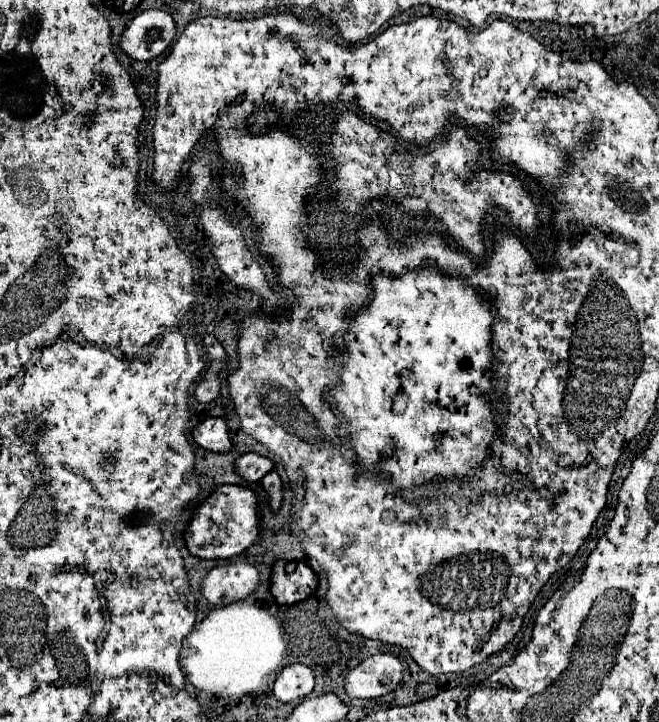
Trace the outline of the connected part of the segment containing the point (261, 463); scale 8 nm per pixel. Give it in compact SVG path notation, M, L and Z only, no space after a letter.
M246 453L234 461L234 469L242 479L254 483L260 481L266 473L270 473L274 469L274 463L258 453Z

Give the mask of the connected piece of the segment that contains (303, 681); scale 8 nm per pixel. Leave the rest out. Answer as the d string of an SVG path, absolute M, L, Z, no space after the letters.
M288 665L274 683L274 697L278 701L294 701L306 697L314 689L314 673L306 665Z

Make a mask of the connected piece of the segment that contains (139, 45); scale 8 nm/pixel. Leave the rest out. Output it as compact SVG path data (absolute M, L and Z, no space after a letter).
M142 11L126 23L120 35L120 49L138 61L162 55L176 35L176 23L166 11Z

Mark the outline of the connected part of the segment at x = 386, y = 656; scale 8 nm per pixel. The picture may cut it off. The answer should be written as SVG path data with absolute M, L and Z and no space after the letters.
M378 653L350 669L344 691L352 699L376 699L396 689L402 679L402 663L392 653Z

